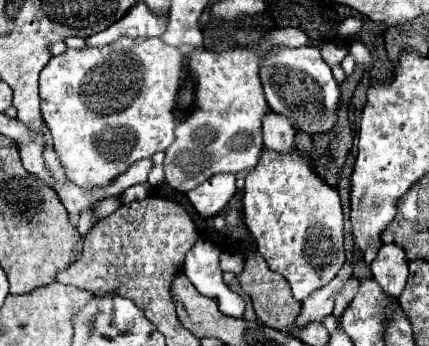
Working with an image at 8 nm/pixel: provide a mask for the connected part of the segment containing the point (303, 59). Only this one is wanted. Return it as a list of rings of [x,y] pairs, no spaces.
[[[275,45],[269,51],[265,51],[265,55],[259,59],[259,77],[265,91],[265,99],[275,113],[285,115],[297,129],[309,135],[327,133],[335,127],[335,111],[339,105],[341,91],[331,75],[329,65],[321,57],[321,45]]]

